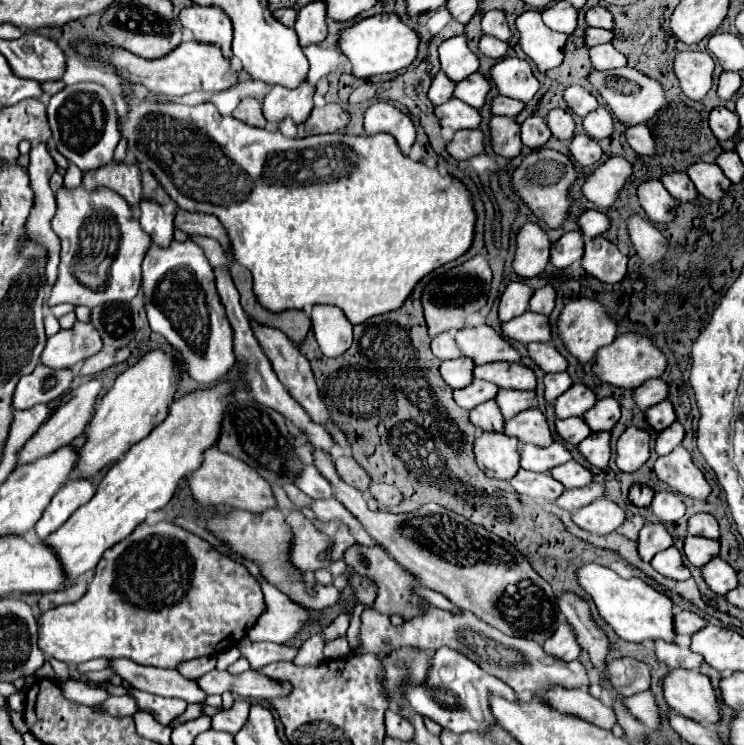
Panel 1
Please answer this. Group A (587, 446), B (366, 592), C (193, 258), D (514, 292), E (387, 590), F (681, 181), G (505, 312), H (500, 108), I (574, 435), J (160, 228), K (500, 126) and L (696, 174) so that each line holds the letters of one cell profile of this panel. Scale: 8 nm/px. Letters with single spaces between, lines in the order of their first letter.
A
B
C
D G
E
F
H
I
J
K
L

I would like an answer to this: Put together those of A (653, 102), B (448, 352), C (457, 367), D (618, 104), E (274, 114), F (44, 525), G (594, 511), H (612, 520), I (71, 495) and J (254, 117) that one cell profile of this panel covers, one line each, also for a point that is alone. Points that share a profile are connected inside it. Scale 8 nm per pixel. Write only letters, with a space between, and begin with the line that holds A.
A D
B
C
E
F I
G H
J

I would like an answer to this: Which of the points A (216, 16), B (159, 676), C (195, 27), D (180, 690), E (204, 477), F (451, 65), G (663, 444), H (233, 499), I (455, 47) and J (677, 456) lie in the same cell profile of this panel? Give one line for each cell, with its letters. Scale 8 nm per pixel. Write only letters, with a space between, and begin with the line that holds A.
A C
B D
E H
F I
G
J

